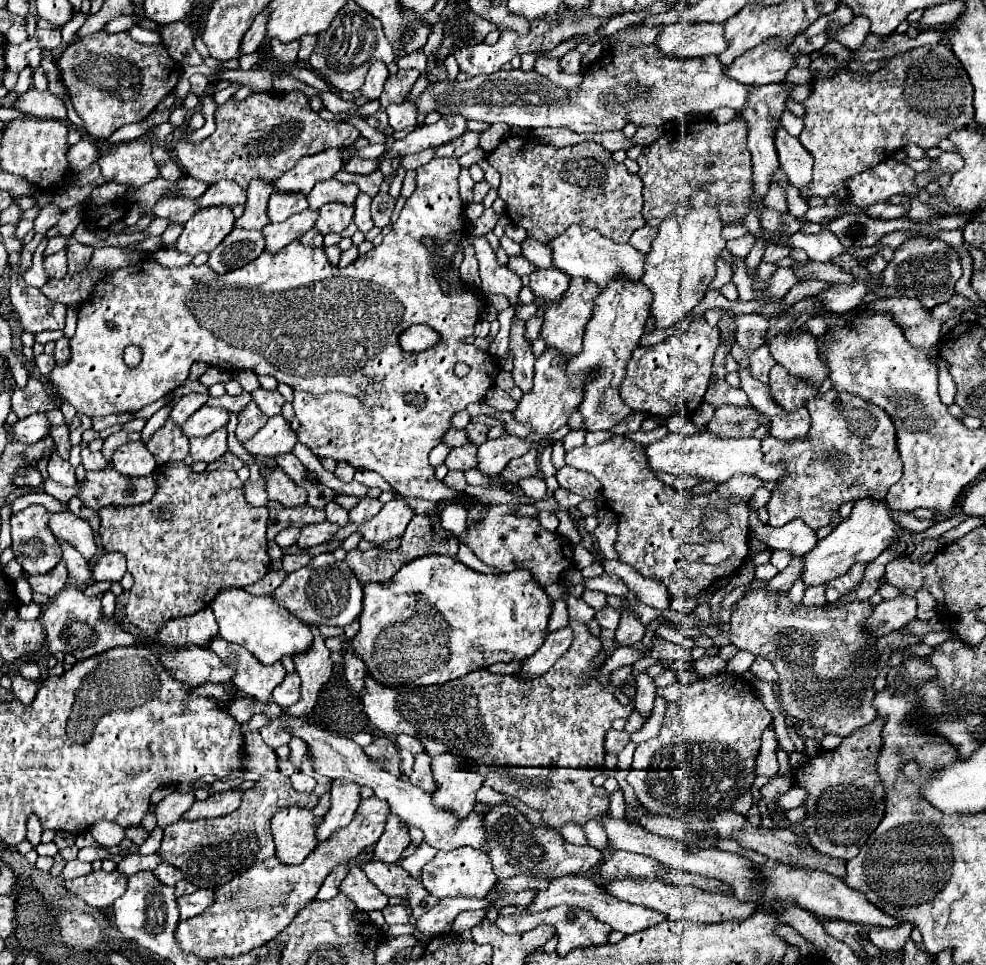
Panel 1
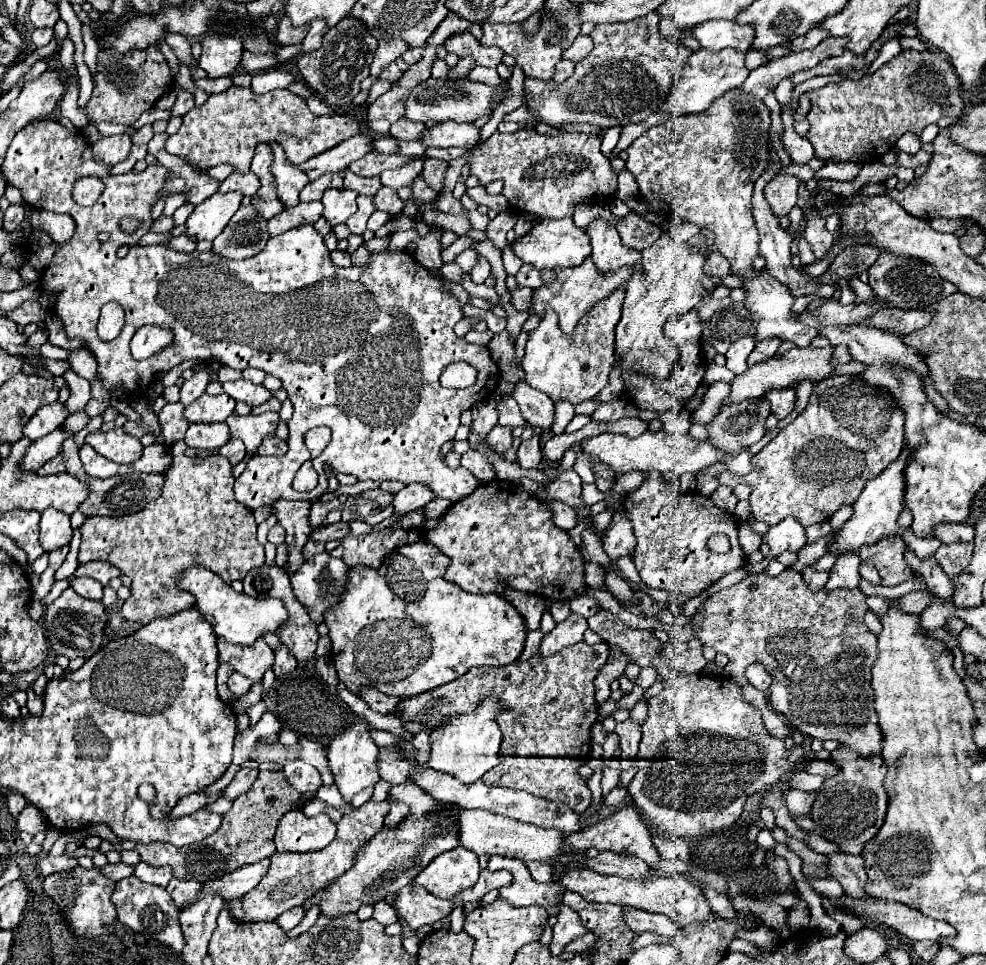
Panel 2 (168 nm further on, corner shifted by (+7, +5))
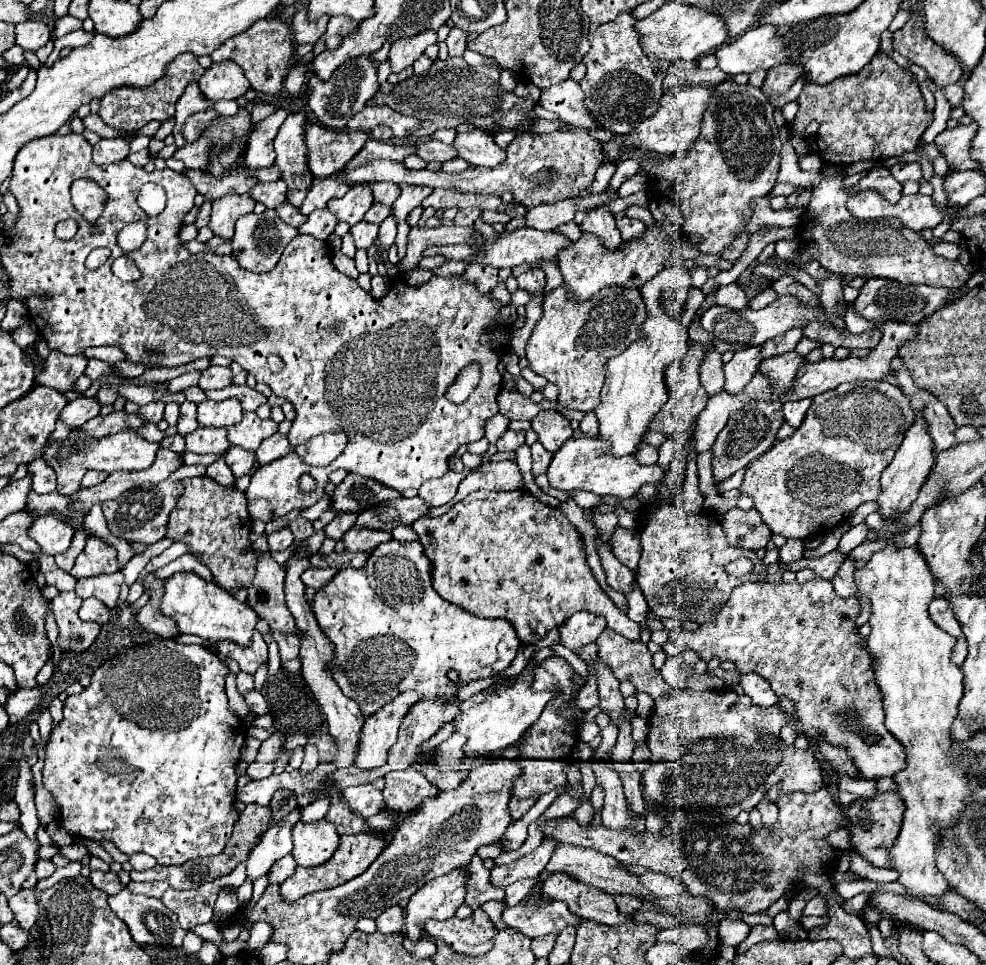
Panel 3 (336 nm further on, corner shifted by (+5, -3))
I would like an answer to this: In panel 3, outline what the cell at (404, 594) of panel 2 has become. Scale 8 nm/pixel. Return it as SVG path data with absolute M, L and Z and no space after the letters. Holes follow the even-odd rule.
M389 540L371 552L363 568L339 570L331 584L315 594L315 618L327 638L335 644L335 660L331 664L333 678L343 694L359 704L365 716L375 714L379 708L395 700L399 692L407 690L419 692L423 700L447 700L473 680L497 676L509 668L517 656L521 640L507 620L479 618L461 606L443 600L433 588L431 572L433 564L419 542ZM449 670L459 674L459 682L449 680Z

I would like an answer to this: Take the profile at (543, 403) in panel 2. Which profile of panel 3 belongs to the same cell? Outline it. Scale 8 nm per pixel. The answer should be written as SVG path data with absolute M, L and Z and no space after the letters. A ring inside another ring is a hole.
M541 410L531 420L531 428L537 432L539 442L549 452L559 450L573 436L571 422L563 414L559 414L557 410Z

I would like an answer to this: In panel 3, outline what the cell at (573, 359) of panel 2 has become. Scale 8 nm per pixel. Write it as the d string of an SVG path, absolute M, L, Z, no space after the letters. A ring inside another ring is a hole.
M563 286L547 294L543 316L533 328L525 354L529 368L559 388L557 402L561 406L593 412L605 380L605 362L635 340L635 332L645 320L643 300L639 290L627 288L603 288L599 296L583 304L571 304L569 298Z

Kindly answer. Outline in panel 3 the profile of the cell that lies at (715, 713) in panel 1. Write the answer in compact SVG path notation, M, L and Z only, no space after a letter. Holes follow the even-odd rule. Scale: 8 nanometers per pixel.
M605 628L595 644L599 646L601 662L611 668L617 680L629 680L637 690L647 692L655 700L647 736L647 746L651 750L651 768L643 774L643 796L647 800L671 810L715 810L715 814L735 820L741 810L749 812L761 798L775 802L781 796L793 792L815 792L823 786L821 764L813 750L797 750L795 746L785 746L781 742L779 730L787 724L787 716L779 706L759 708L751 702L749 696L739 696L729 688L715 691L671 688L665 682L663 674L653 666L653 654L647 650L647 646L637 640L627 640L611 628ZM685 756L688 756L688 762L681 760Z

